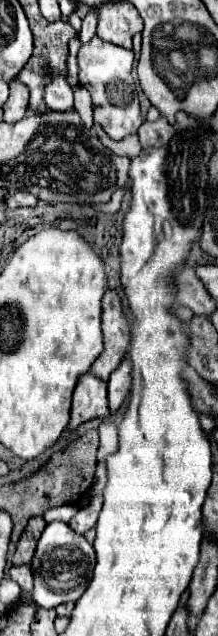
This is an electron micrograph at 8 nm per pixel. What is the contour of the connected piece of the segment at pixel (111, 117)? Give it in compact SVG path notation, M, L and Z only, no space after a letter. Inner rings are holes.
M95 34L87 44L81 44L77 64L79 64L79 84L89 90L95 104L95 122L99 122L113 140L121 140L129 134L135 134L143 124L143 120L139 112L137 84L131 76L133 50L119 48L111 42L99 40L99 36Z

